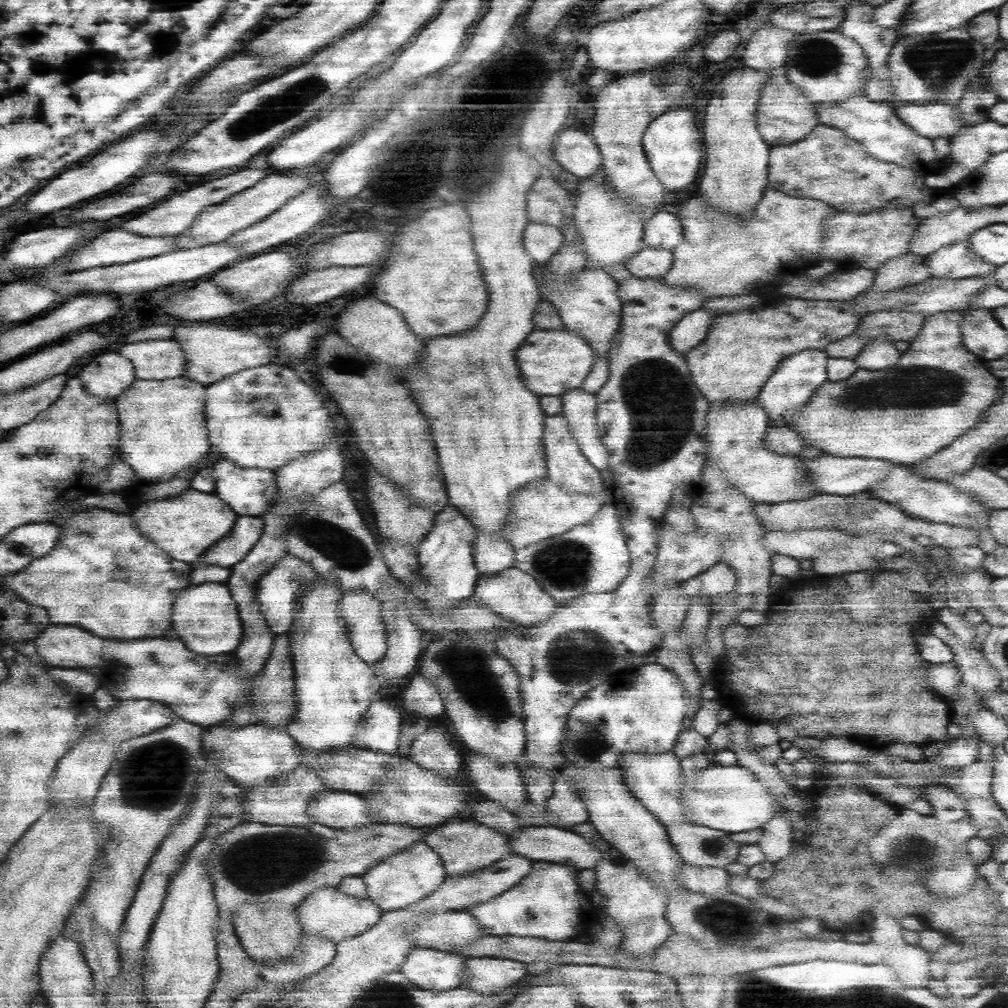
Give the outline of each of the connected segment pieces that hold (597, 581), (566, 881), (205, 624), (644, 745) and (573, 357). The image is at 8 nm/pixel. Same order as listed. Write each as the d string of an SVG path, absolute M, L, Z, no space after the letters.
M606 504L590 522L572 528L564 536L548 538L544 542L530 544L528 548L518 548L516 568L522 572L528 570L526 574L534 576L542 590L548 592L558 604L566 604L566 600L574 600L590 592L610 592L626 578L632 560L626 544L628 540L620 528L622 524L618 522L616 508Z
M534 862L530 876L524 878L518 886L502 892L488 902L468 906L466 912L472 914L480 922L484 932L490 932L492 936L522 936L558 942L560 938L572 934L578 916L578 898L584 900L582 894L578 894L576 876L576 866Z
M220 584L192 586L186 588L186 592L182 592L180 596L176 596L172 604L172 630L178 634L178 640L186 644L186 648L208 656L234 652L244 640L240 608L232 598L232 590Z
M648 664L644 666L634 682L630 680L622 688L614 688L608 684L598 684L590 692L584 694L582 700L574 704L574 708L568 712L566 726L562 728L564 734L560 734L560 752L566 760L566 764L602 764L602 768L620 768L620 762L628 754L666 754L672 752L678 736L684 730L686 724L686 708L688 708L688 692L684 690L684 684L676 678L672 670L666 670L662 664Z
M564 326L562 330L536 328L518 350L516 360L528 390L536 392L538 396L564 396L584 384L598 358L594 356L594 348L582 336Z

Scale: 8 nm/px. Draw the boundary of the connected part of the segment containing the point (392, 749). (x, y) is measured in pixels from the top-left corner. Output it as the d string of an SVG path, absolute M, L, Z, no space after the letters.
M394 700L372 702L368 712L364 714L358 734L354 736L356 738L354 744L362 750L396 754L396 750L402 748L400 732L402 732L400 706Z

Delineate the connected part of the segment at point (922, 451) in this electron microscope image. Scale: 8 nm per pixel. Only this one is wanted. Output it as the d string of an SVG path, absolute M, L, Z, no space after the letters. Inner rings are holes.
M938 312L926 320L922 332L912 340L912 346L896 366L884 370L860 368L842 382L826 382L806 408L788 416L790 428L796 430L808 446L818 444L818 448L832 456L890 460L904 466L928 460L936 452L948 448L952 440L964 436L984 420L986 410L1000 398L1002 388L1002 380L992 376L986 368L986 360L964 348L960 334L962 318L964 312Z

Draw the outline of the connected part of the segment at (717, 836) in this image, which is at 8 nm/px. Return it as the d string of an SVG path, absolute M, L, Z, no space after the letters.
M692 822L666 826L670 842L688 866L726 868L738 862L742 844L728 838L728 832L696 826Z

